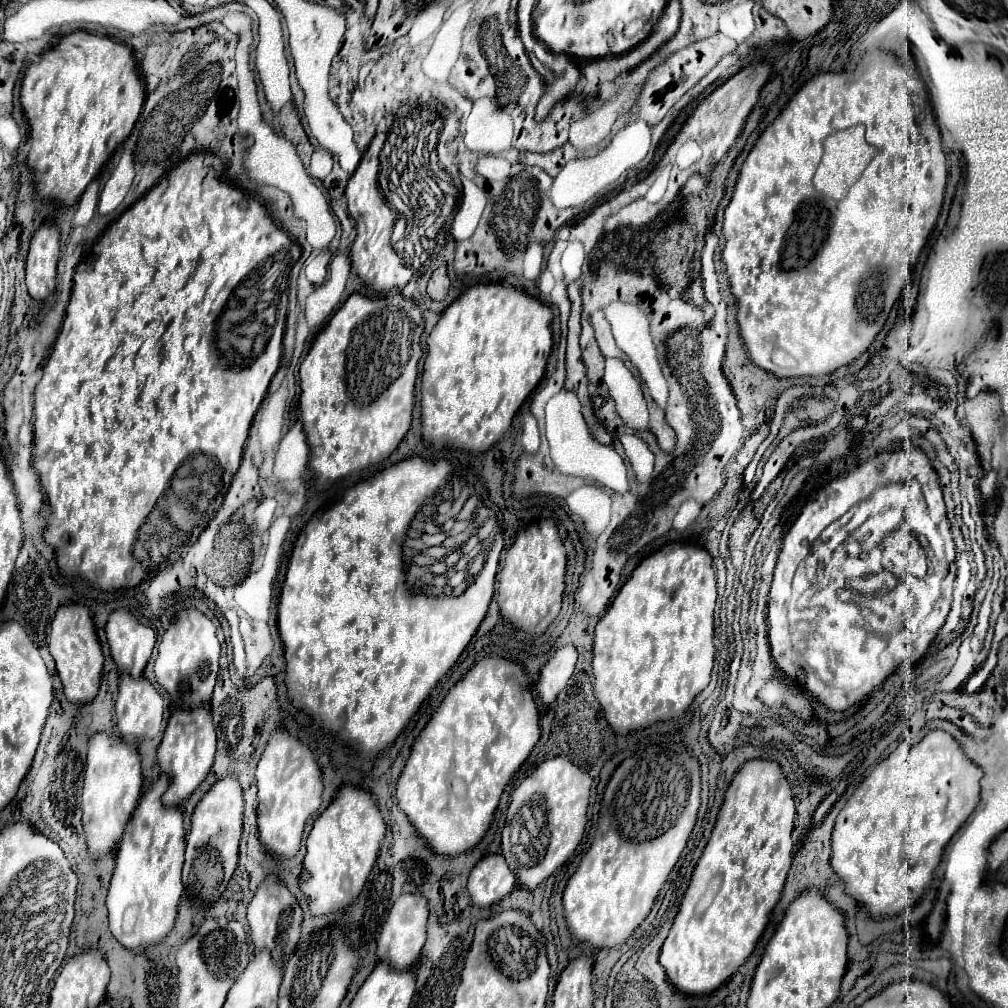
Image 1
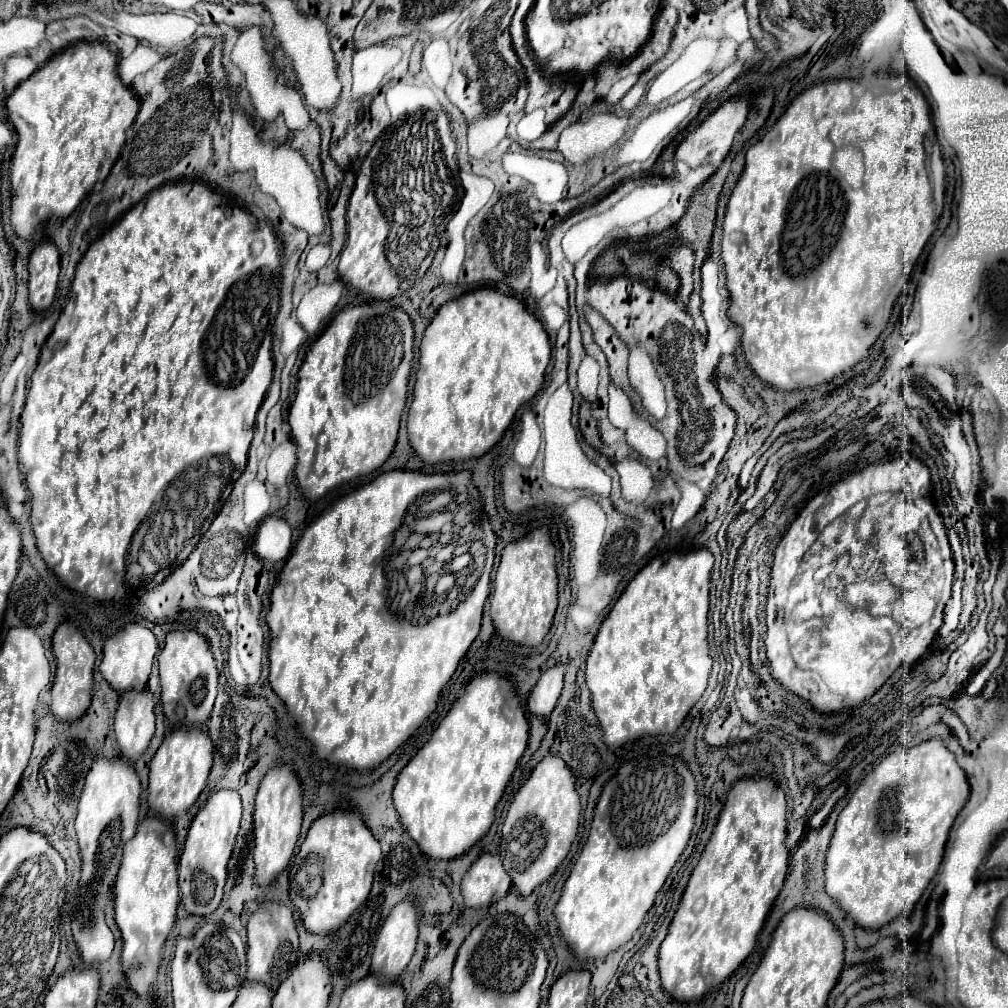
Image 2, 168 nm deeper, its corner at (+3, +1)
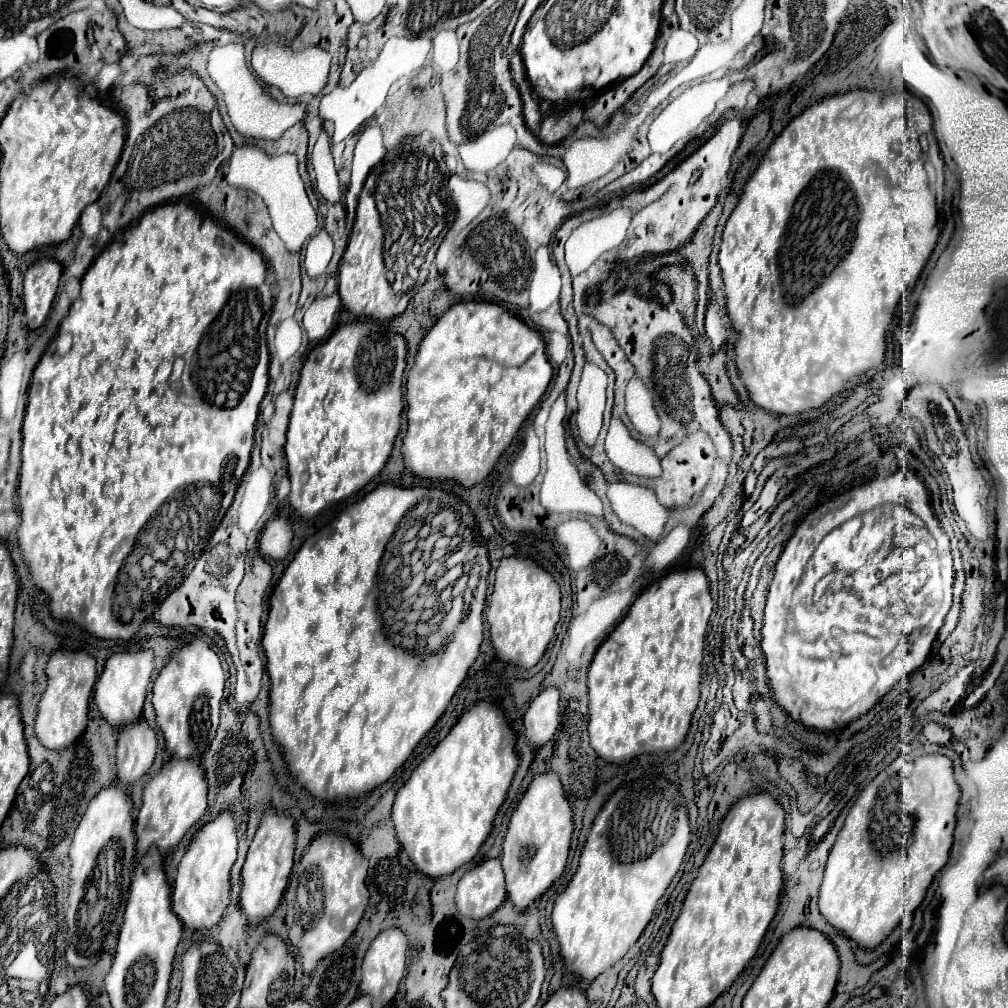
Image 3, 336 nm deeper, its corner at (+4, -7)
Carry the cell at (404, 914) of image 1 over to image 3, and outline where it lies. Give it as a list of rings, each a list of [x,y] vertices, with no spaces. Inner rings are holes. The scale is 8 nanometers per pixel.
[[[390,927],[386,931],[382,931],[370,945],[364,963],[362,963],[362,983],[360,983],[360,993],[366,993],[374,999],[376,1007],[384,1007],[388,1005],[396,991],[398,985],[404,977],[404,969],[406,969],[406,955],[408,955],[408,939],[404,935],[402,929],[398,927]]]

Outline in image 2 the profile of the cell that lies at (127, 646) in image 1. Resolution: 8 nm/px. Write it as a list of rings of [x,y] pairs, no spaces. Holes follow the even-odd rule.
[[[131,623],[123,631],[119,631],[117,635],[113,635],[111,639],[105,641],[105,645],[103,645],[103,661],[99,665],[99,671],[101,671],[103,679],[117,693],[125,693],[127,689],[141,691],[141,689],[147,687],[157,649],[159,649],[159,645],[157,645],[155,635],[147,627]]]

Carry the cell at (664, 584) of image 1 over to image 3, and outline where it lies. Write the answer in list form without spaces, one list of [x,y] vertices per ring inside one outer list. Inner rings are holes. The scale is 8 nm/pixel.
[[[700,567],[670,571],[640,591],[622,623],[618,623],[608,639],[598,647],[588,667],[588,735],[598,757],[608,763],[622,763],[642,753],[674,751],[684,741],[690,729],[692,713],[700,699],[700,663],[710,613],[712,597],[708,589],[708,577]]]

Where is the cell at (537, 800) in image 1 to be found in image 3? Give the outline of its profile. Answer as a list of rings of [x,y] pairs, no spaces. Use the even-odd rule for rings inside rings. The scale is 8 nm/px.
[[[556,773],[534,775],[528,791],[510,817],[502,843],[502,869],[506,875],[508,899],[518,909],[526,909],[562,875],[570,851],[572,833],[572,807],[564,795],[560,777]]]

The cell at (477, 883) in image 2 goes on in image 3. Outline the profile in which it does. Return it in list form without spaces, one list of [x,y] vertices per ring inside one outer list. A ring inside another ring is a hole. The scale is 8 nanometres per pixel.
[[[488,859],[466,871],[458,881],[456,907],[470,919],[492,915],[506,899],[504,873],[500,859]]]

